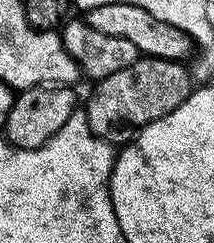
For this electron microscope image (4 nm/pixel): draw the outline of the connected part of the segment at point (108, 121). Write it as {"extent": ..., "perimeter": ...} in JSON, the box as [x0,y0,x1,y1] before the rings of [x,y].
{"extent":[85,56,193,144],"perimeter":[[[141,56],[131,66],[130,73],[132,75],[147,74],[147,79],[133,79],[131,90],[127,87],[126,77],[123,76],[96,81],[95,91],[92,92],[91,99],[85,107],[89,128],[99,137],[104,138],[106,142],[112,144],[130,142],[133,132],[142,130],[153,120],[161,120],[161,116],[165,116],[173,108],[180,106],[191,95],[193,78],[183,65],[182,61],[174,58]]]}

